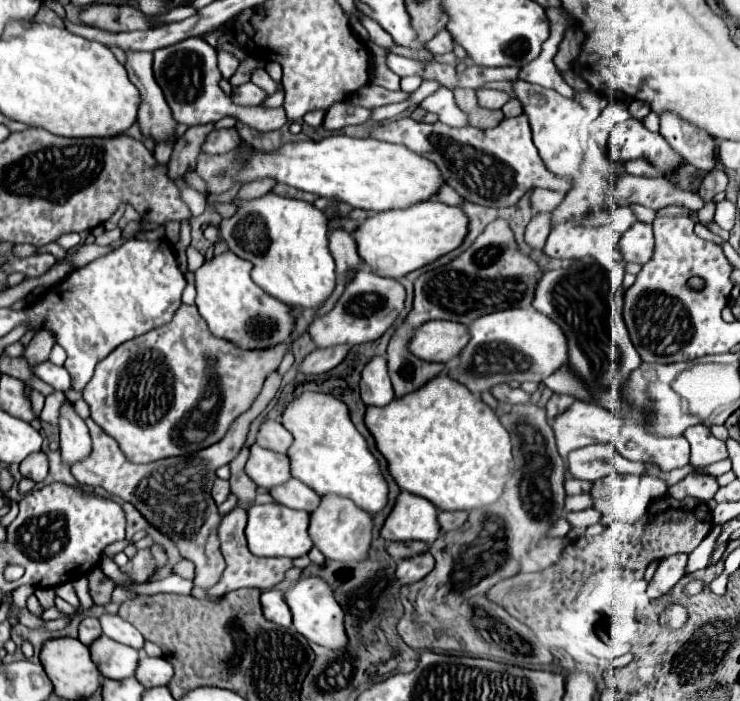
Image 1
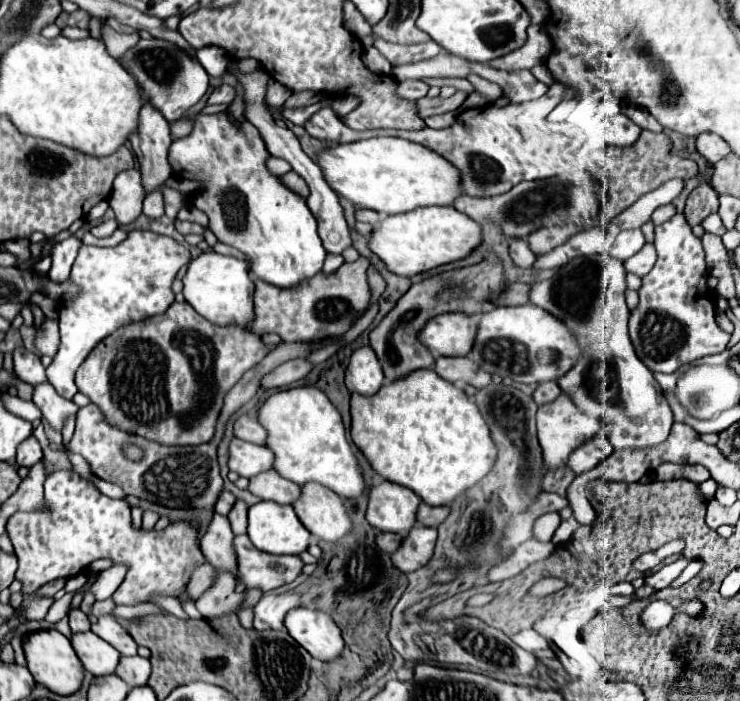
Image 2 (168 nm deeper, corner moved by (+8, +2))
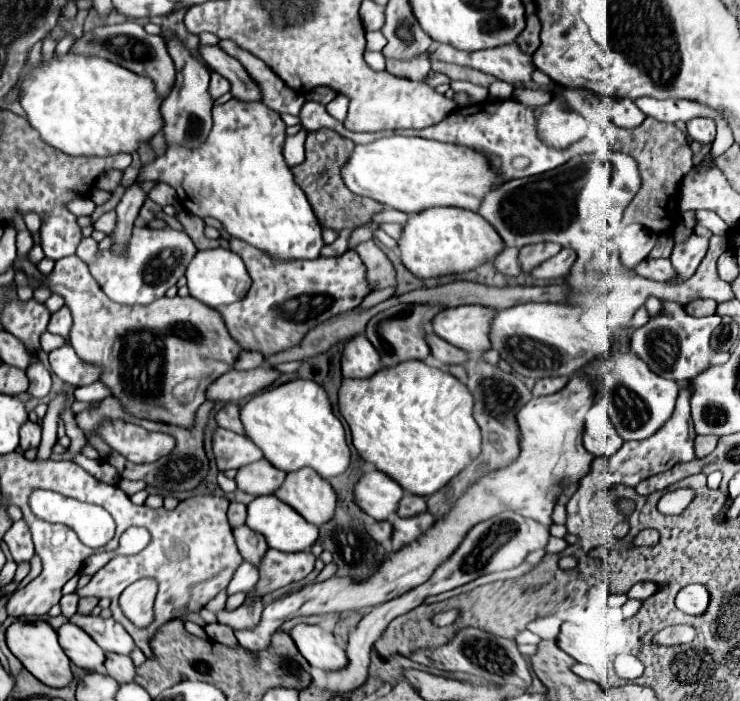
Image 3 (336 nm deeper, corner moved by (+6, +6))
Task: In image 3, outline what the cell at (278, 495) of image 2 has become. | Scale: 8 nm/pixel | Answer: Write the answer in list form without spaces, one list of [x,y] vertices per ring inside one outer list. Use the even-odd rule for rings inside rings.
[[[260,459],[252,465],[244,465],[236,473],[236,485],[240,491],[250,495],[272,495],[284,481],[286,473],[270,465],[270,461]]]

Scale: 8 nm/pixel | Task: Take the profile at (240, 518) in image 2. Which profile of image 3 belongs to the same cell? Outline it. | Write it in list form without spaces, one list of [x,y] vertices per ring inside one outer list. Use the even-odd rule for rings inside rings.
[[[242,525],[242,527],[234,529],[234,539],[236,539],[236,545],[238,545],[244,561],[252,563],[254,567],[260,567],[260,561],[262,561],[264,553],[268,551],[264,537],[260,533],[254,533],[246,525]]]

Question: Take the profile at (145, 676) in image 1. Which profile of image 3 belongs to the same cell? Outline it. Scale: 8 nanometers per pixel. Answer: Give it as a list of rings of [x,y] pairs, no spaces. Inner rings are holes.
[[[106,653],[104,667],[110,677],[114,677],[120,685],[130,683],[136,675],[136,667],[132,665],[132,659],[128,655],[116,655],[116,653]]]

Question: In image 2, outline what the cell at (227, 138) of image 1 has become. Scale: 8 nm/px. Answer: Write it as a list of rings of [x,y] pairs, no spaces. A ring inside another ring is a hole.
[[[226,113],[198,115],[194,131],[172,143],[170,165],[186,179],[204,181],[204,189],[192,199],[210,219],[218,241],[236,247],[250,259],[256,279],[280,289],[290,289],[322,271],[326,249],[316,231],[316,219],[306,201],[268,173],[266,145],[248,121],[234,127]]]

